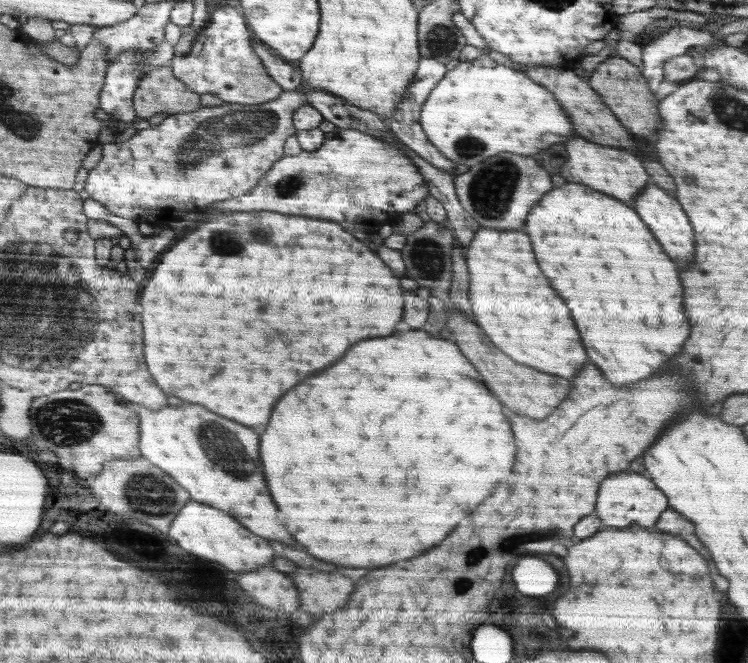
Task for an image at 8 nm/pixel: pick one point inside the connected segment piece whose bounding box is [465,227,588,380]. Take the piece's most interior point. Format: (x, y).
(512, 300)

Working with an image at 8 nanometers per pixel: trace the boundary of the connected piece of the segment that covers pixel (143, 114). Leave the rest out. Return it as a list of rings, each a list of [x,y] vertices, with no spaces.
[[[169,66],[156,68],[146,75],[140,83],[140,87],[136,92],[135,107],[137,108],[137,116],[139,119],[150,120],[162,112],[169,115],[178,114],[180,112],[194,112],[202,107],[201,96],[196,92],[191,92],[188,86],[174,75]]]

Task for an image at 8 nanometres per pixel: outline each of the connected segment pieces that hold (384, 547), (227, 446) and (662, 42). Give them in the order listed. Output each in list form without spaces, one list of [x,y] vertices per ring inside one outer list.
[[[422,330],[364,340],[356,344],[356,348],[352,348],[352,352],[348,352],[340,364],[334,364],[328,368],[328,372],[312,376],[312,380],[304,380],[300,388],[292,388],[292,392],[284,396],[280,408],[276,408],[276,416],[272,416],[272,424],[268,424],[264,430],[264,468],[268,468],[268,484],[272,484],[272,496],[276,496],[276,504],[280,504],[288,516],[288,528],[292,528],[292,536],[296,536],[296,540],[300,540],[300,546],[304,546],[312,556],[318,560],[322,558],[324,562],[354,568],[380,568],[420,556],[428,548],[440,544],[464,516],[468,516],[496,490],[496,484],[500,480],[510,476],[516,456],[516,442],[510,430],[510,422],[504,414],[499,397],[484,386],[482,376],[458,348],[459,345],[454,340],[448,342],[442,340],[441,336],[434,338]]]
[[[184,404],[180,408],[168,406],[162,410],[150,410],[145,407],[141,410],[141,436],[140,444],[143,456],[154,465],[164,469],[178,484],[190,492],[192,500],[198,503],[212,505],[222,512],[232,512],[232,516],[244,526],[252,528],[258,536],[264,536],[268,540],[278,540],[288,546],[296,546],[292,536],[288,534],[288,528],[284,524],[284,518],[280,518],[278,508],[268,492],[264,474],[262,474],[262,460],[258,452],[258,434],[252,428],[246,428],[234,420],[226,420],[220,414],[214,414],[198,404]]]
[[[671,23],[670,30],[649,41],[642,49],[642,67],[644,67],[644,76],[648,80],[650,91],[658,91],[660,83],[665,80],[665,60],[716,43],[708,28]]]

